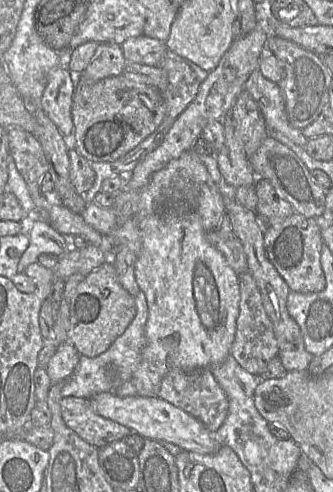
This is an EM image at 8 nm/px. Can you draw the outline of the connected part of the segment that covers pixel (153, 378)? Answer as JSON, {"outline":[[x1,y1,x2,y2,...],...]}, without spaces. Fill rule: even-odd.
{"outline":[[158,212,137,215,142,245,135,262,135,279,148,305,145,326,146,346,139,367,130,379,137,395,158,397,163,377,172,370,192,372,212,368,230,355,239,315,239,275,230,267,222,253,207,239,207,232,196,214,169,214]]}

